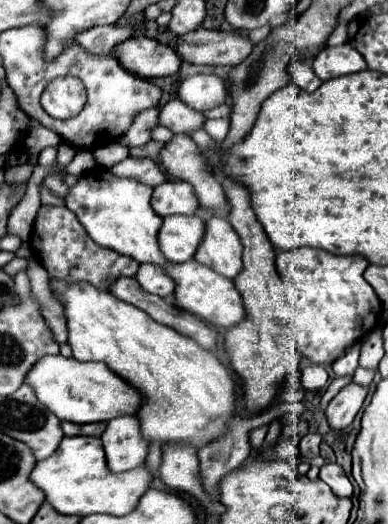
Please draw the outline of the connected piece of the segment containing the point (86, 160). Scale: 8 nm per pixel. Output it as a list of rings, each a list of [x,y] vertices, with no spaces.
[[[80,151],[80,153],[76,153],[76,157],[72,159],[72,163],[70,163],[68,167],[64,167],[64,171],[82,177],[84,173],[92,171],[94,167],[96,167],[96,161],[94,161],[92,153],[90,153],[90,151]]]

